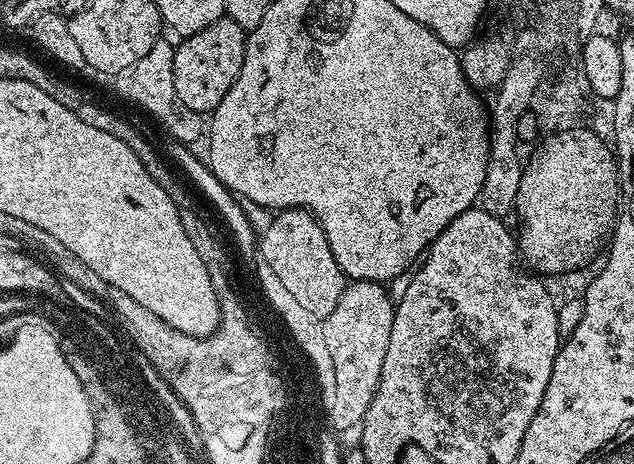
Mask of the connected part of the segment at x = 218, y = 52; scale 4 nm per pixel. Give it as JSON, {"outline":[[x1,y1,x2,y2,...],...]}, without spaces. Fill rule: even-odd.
{"outline":[[223,18,204,26,204,30,191,32,186,40,174,49,174,81,176,82,176,98,188,110,203,114,213,113,216,106,232,90,232,82,240,74,240,66,244,66,246,53,247,29,236,26,229,18]]}

